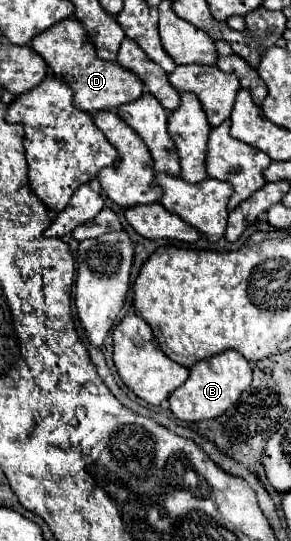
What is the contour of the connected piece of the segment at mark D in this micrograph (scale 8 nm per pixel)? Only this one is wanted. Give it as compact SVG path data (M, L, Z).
M75 17L63 19L47 31L35 35L31 39L31 47L45 59L57 77L63 77L71 85L75 93L73 103L81 111L115 111L117 107L131 103L143 95L143 83L133 71L125 71L125 67L121 67L117 61L103 61L97 57L95 45L91 39L87 39L83 23L79 23Z

